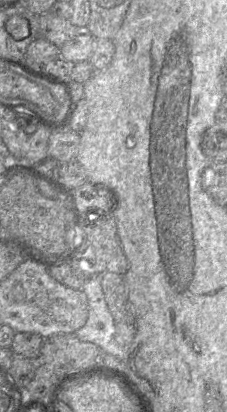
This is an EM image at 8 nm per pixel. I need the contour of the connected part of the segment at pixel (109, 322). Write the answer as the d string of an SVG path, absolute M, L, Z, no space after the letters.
M92 276L83 284L88 301L86 324L74 334L81 341L97 345L103 353L111 354L125 361L130 347L122 347L114 339L115 320L107 306L100 276Z

